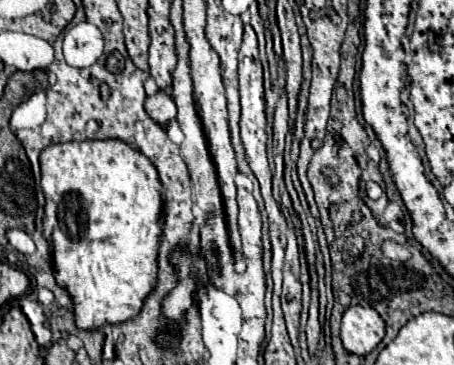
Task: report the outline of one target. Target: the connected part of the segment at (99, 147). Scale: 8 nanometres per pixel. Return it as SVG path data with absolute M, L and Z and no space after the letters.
M106 139L106 141L72 141L72 143L60 143L50 145L40 155L40 167L42 167L42 191L46 197L44 205L44 239L52 243L52 257L54 257L54 277L60 287L66 287L70 291L70 297L74 299L74 323L82 331L96 331L102 329L106 323L124 323L126 319L132 319L142 311L142 303L150 291L154 291L154 283L158 283L158 247L164 227L164 215L162 215L162 193L164 187L160 183L156 167L136 149L132 149L128 143L118 139Z

